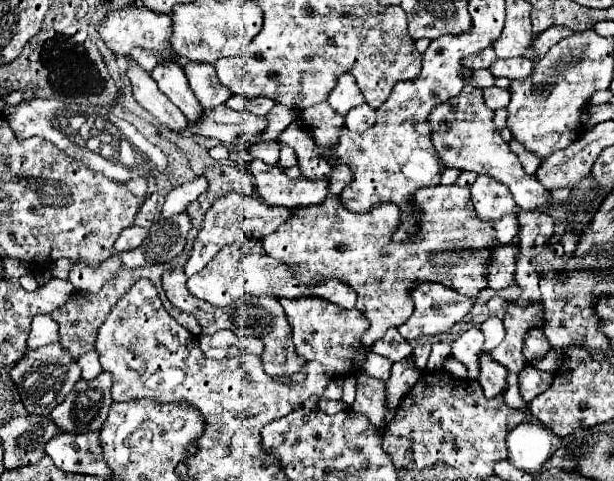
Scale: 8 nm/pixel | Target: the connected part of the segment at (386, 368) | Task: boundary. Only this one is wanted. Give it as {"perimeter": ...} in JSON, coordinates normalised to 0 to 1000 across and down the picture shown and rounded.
{"perimeter":[[[603,730],[603,734],[599,734],[599,751],[593,751],[593,763],[590,763],[590,767],[593,767],[599,780],[629,792],[632,780],[635,780],[635,763],[638,763],[638,751],[635,751],[635,746],[625,746],[625,742],[619,742],[619,738],[612,738],[612,734]]]}

